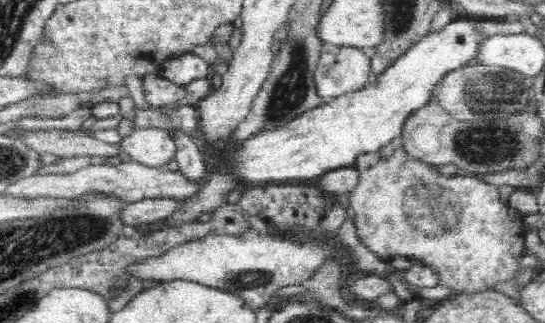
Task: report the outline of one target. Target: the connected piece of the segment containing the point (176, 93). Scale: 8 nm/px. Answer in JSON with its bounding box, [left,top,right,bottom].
[139,72,186,108]

